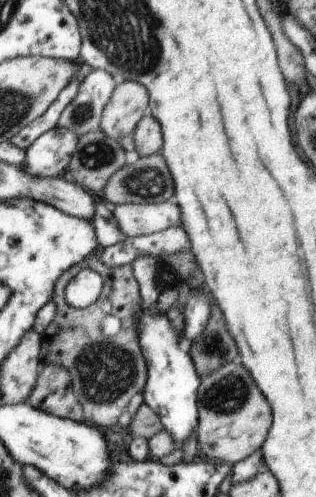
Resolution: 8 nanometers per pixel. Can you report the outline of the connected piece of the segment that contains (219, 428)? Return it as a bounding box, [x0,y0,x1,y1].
[196,364,271,464]

